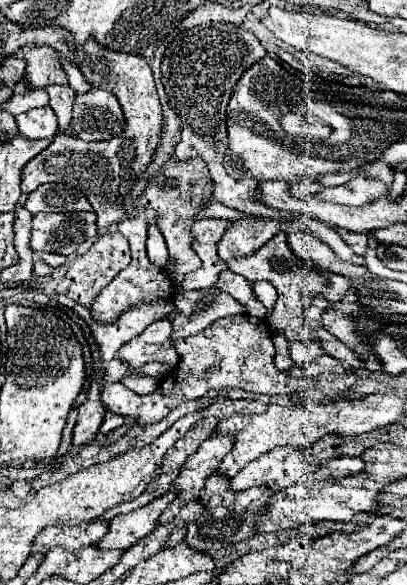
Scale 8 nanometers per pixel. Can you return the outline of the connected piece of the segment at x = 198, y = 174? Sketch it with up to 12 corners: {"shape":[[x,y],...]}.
{"shape":[[203,158],[165,164],[137,208],[155,212],[177,286],[201,266],[191,250],[199,206],[191,188],[213,184]]}

